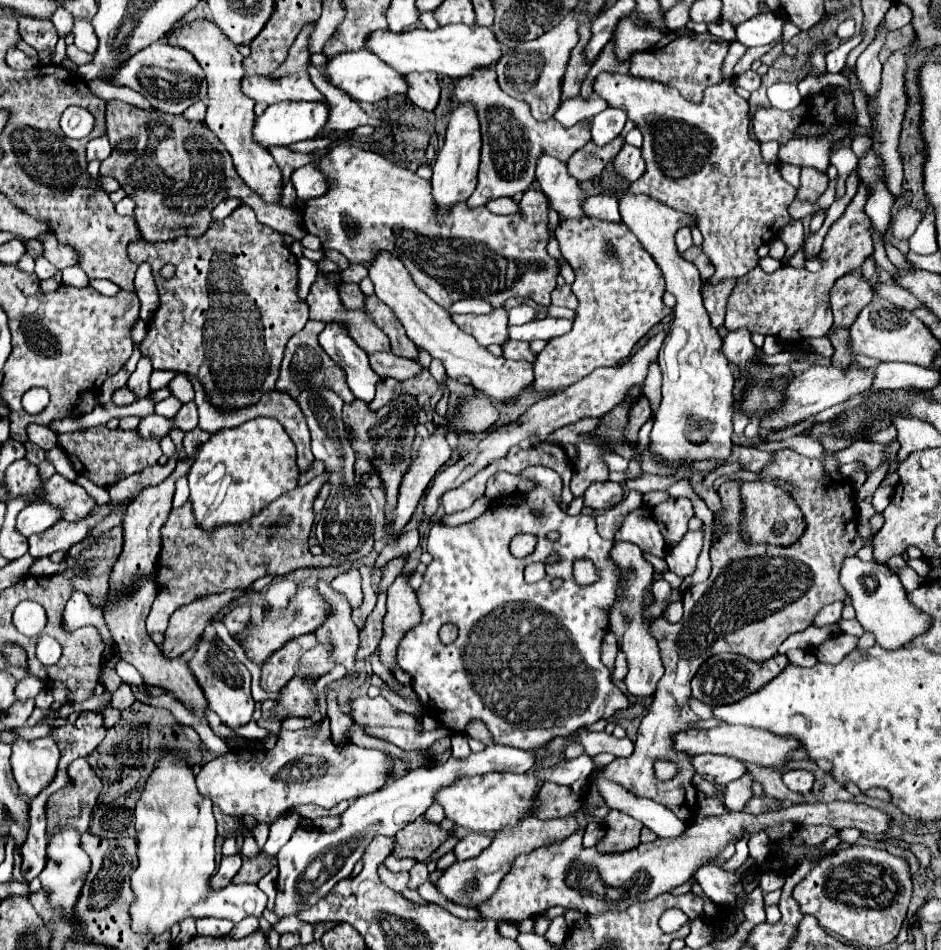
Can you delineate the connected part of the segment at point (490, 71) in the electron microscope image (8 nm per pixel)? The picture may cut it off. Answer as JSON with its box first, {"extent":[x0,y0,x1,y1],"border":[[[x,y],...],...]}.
{"extent":[456,66,590,208],"border":[[[494,66],[476,68],[472,76],[460,78],[456,82],[456,98],[460,104],[466,104],[468,100],[474,106],[482,130],[482,162],[478,172],[478,186],[466,202],[470,208],[484,206],[500,196],[526,192],[528,186],[534,182],[534,164],[540,154],[546,152],[566,162],[580,146],[590,140],[590,120],[580,122],[572,128],[564,128],[556,118],[536,122],[530,114],[528,104],[514,100],[504,90],[500,90]]]}

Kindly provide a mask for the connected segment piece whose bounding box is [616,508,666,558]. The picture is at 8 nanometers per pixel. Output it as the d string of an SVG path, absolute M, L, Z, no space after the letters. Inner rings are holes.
M642 508L626 516L624 524L616 532L616 540L630 540L640 546L642 552L654 554L658 558L666 556L666 540L662 538L652 518L642 518Z

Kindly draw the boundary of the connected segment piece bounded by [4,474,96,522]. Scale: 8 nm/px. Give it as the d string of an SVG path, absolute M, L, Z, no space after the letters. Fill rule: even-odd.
M30 474L24 476L22 480L4 478L4 488L6 488L6 502L20 496L30 498L32 502L46 502L56 510L60 510L62 518L68 522L84 518L96 504L82 486L70 482L60 474L54 474L48 480L42 480L40 474Z

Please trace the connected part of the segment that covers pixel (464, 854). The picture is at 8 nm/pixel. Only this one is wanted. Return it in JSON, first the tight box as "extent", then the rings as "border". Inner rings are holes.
{"extent":[454,834,490,860],"border":[[[468,834],[468,836],[464,836],[454,848],[456,860],[468,860],[472,856],[478,856],[488,846],[488,842],[490,842],[488,834]]]}

